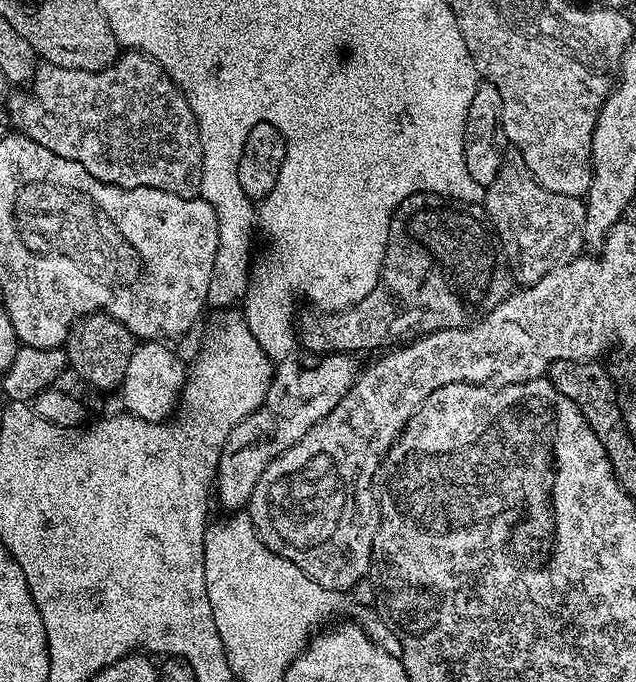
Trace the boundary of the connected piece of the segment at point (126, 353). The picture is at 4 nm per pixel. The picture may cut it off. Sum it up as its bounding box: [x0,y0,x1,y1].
[64,313,136,390]

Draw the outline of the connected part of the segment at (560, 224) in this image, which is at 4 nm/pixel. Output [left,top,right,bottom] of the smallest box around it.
[482,150,585,286]

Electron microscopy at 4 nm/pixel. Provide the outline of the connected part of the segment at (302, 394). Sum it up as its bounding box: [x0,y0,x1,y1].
[214,352,358,514]

